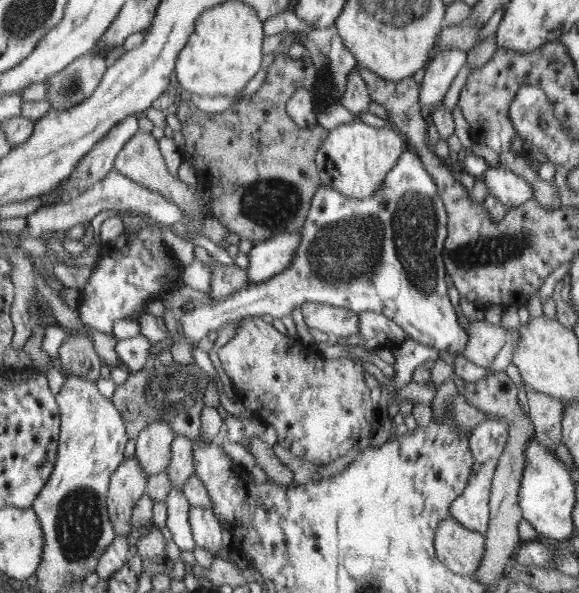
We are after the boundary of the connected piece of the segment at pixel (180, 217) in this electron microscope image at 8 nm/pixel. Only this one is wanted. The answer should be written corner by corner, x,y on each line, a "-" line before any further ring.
109,171
101,180
93,186
85,189
81,194
59,202
50,208
40,208
31,215
27,216
27,229
24,234
27,238
41,238
47,232
67,231
76,224
91,221
99,212
103,210
117,209
119,211
131,210
141,215
149,216
165,226
172,227
173,224
187,224
189,217
171,199
158,194
157,191
150,191
147,187
141,186
134,179
127,178
126,175
118,171

